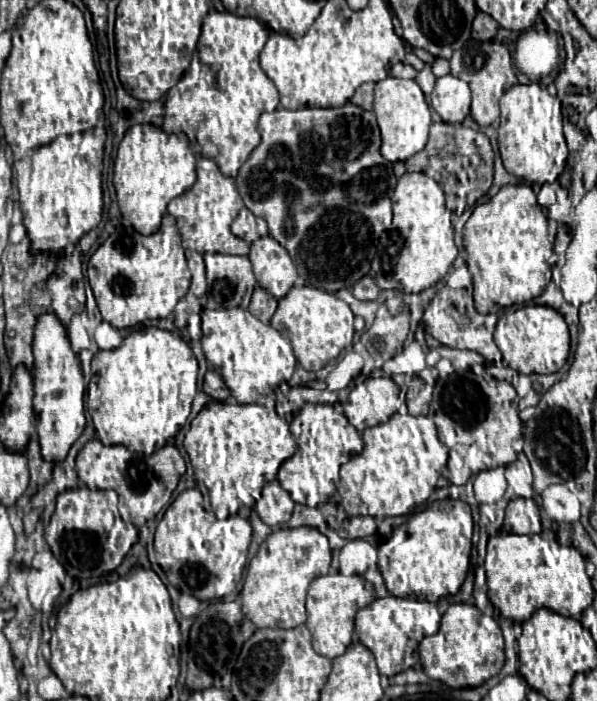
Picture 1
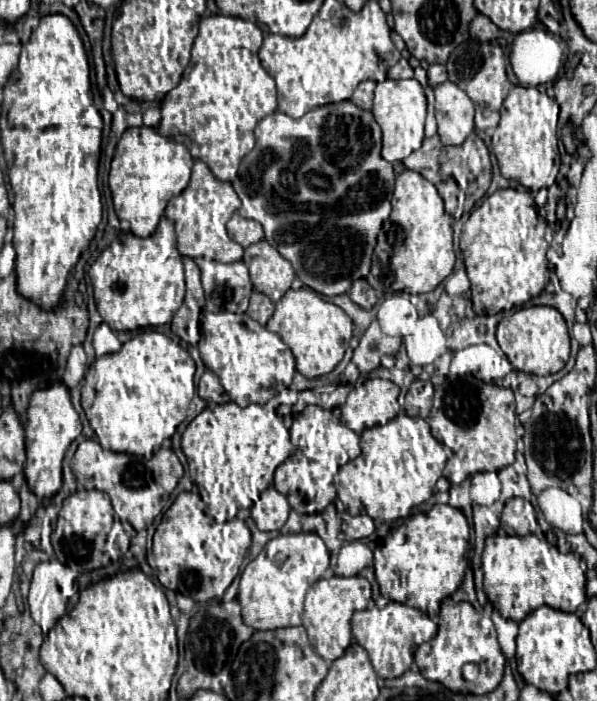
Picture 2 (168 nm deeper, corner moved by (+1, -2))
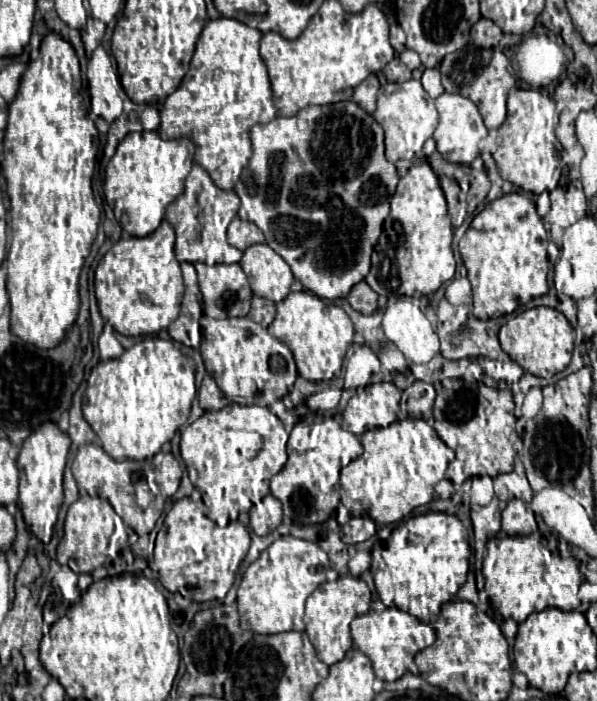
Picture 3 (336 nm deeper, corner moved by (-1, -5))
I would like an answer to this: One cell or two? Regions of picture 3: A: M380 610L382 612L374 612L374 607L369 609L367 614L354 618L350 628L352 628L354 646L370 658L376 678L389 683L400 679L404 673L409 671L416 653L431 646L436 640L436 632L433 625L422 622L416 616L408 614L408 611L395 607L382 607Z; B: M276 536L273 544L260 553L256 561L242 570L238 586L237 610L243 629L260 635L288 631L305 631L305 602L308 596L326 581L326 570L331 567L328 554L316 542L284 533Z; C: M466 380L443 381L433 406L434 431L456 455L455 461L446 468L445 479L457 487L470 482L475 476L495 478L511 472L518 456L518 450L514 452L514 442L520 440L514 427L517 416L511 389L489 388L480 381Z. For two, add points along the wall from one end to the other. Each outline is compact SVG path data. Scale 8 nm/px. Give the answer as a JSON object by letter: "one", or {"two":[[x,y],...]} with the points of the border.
{"A":"one","B":"one","C":"one"}

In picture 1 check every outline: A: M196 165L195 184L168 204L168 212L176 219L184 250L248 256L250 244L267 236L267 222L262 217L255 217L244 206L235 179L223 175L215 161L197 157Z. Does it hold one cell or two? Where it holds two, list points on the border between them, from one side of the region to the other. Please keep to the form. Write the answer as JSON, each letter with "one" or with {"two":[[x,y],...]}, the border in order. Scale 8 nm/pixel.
{"A":{"two":[[243,205],[232,220],[229,228],[234,234],[249,244]]}}

